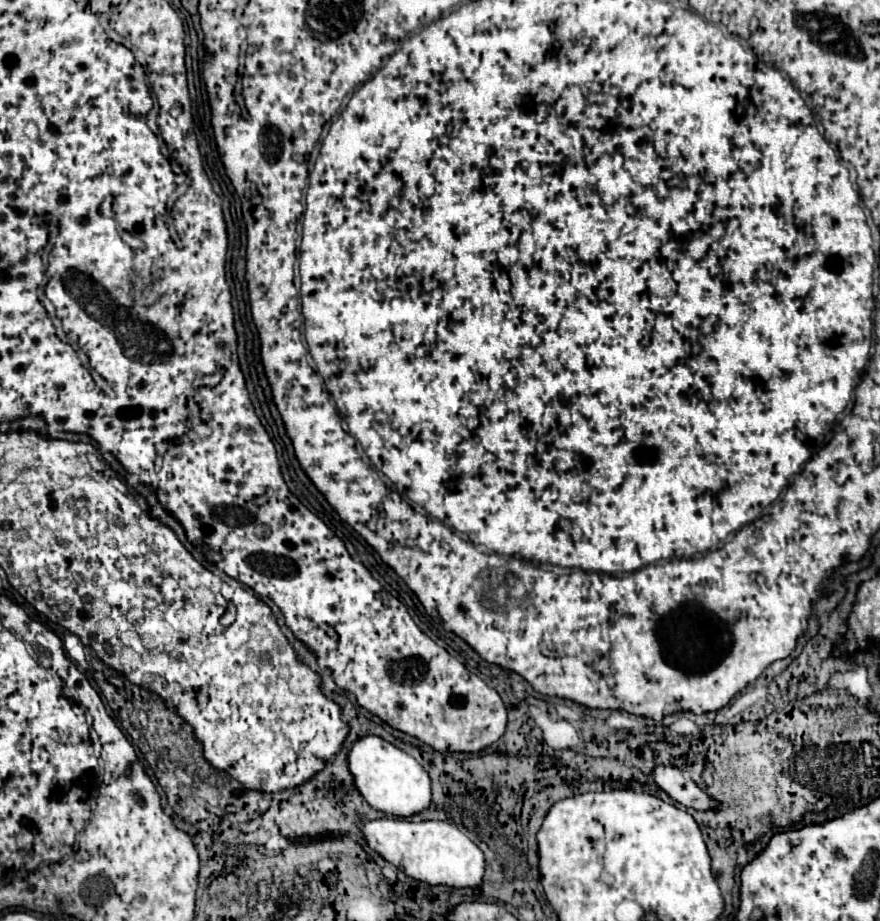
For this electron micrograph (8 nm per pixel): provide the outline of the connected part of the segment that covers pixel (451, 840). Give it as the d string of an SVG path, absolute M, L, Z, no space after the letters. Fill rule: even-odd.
M380 818L380 820L366 822L362 826L362 830L364 830L364 836L366 836L370 848L374 848L384 860L394 864L396 868L404 870L410 878L416 878L416 880L432 884L432 886L436 886L436 884L444 884L444 886L452 886L452 888L482 886L482 876L484 876L484 868L486 868L484 852L450 822L412 822L412 820L400 820L400 818Z

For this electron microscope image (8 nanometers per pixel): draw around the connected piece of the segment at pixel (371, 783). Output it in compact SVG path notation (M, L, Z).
M364 736L352 746L348 754L348 762L350 762L350 772L354 776L356 788L374 810L408 818L430 806L432 786L430 786L428 772L410 754L396 748L394 744L378 736Z

